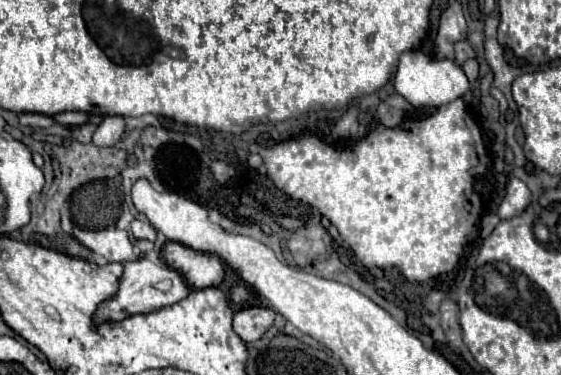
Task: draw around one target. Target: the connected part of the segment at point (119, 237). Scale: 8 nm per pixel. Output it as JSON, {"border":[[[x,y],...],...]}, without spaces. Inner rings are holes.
{"border":[[[77,226],[71,228],[71,236],[79,240],[85,248],[103,256],[107,262],[127,262],[143,258],[143,254],[135,256],[129,234],[119,228],[107,230],[81,230]]]}

